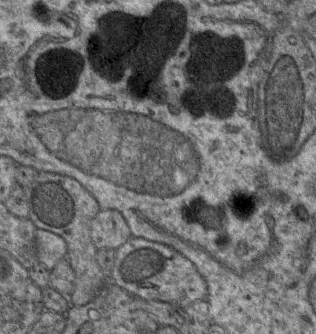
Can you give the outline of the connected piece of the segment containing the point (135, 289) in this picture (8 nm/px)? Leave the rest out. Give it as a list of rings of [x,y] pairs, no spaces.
[[[133,237],[117,251],[114,270],[109,281],[116,284],[130,295],[145,301],[161,301],[186,308],[190,304],[207,300],[208,287],[195,265],[175,249],[156,242]]]

